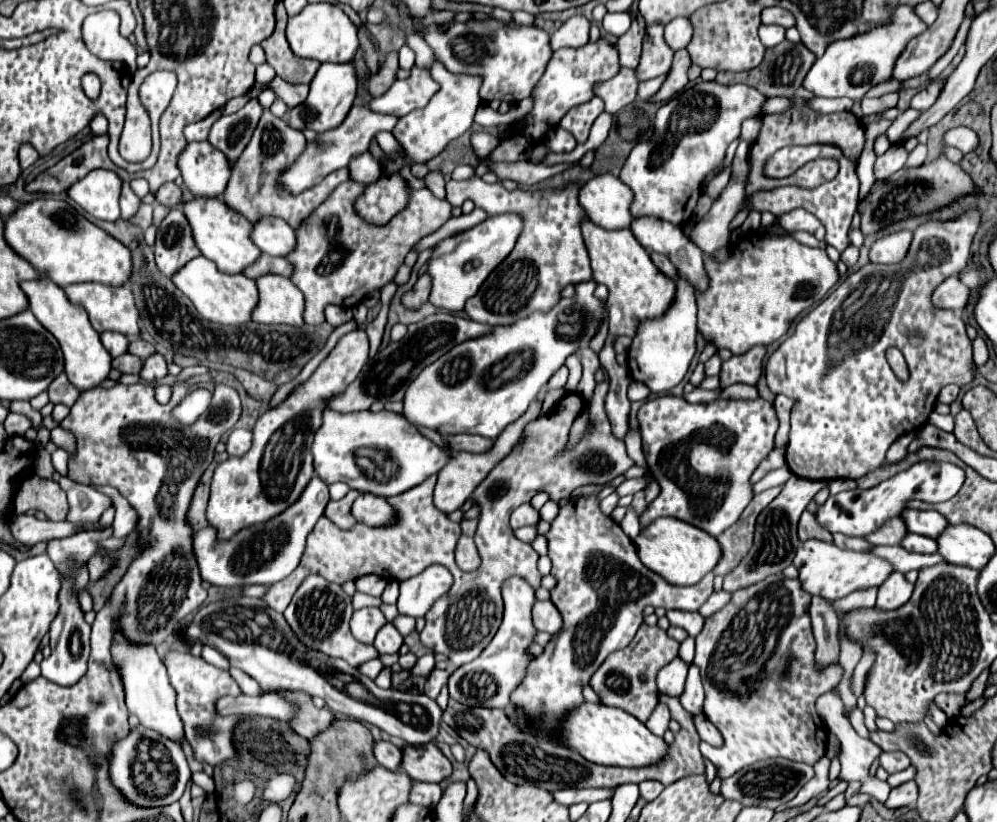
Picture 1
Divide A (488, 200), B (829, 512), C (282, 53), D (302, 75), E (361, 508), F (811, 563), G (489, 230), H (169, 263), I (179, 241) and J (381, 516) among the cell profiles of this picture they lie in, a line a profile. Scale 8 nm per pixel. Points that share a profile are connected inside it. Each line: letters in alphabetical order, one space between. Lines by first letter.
A
B
C D
E J
F
G
H I

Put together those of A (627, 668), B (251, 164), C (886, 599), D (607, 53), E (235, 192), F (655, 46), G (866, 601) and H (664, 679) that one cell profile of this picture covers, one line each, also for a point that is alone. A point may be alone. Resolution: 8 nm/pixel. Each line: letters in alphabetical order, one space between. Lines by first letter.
A
B E
C
D
F
G
H

